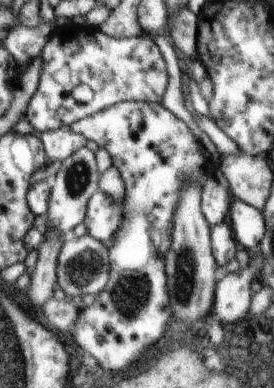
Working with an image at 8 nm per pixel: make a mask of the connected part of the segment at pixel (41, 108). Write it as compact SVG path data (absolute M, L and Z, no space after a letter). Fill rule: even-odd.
M75 20L54 29L41 57L38 88L26 111L27 121L39 132L69 127L86 116L128 100L161 103L168 86L166 62L158 46L146 34L117 39ZM88 86L92 90L92 100L78 102L72 97L73 90Z

